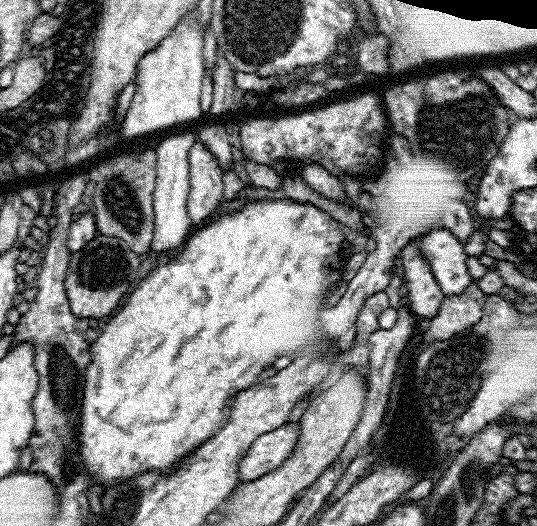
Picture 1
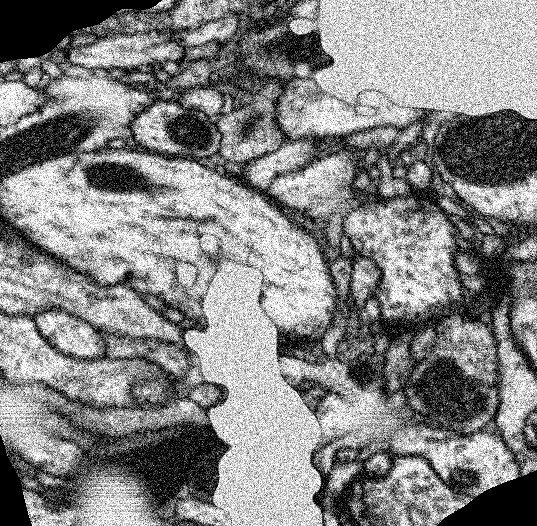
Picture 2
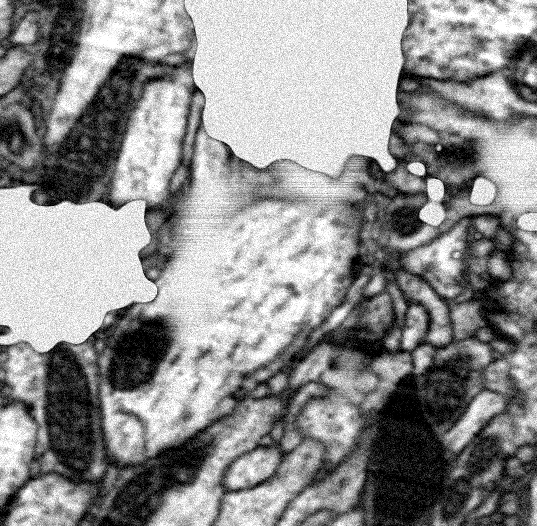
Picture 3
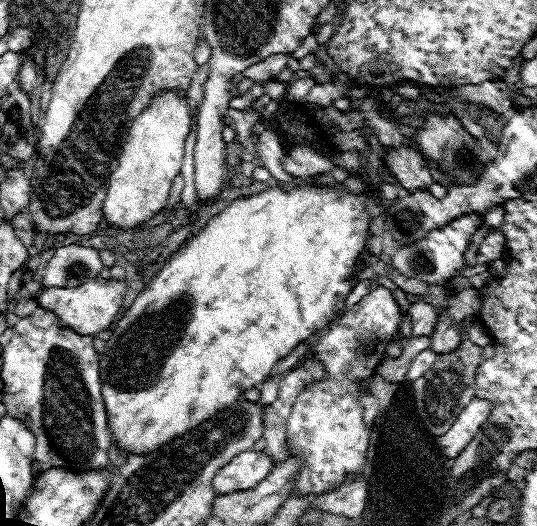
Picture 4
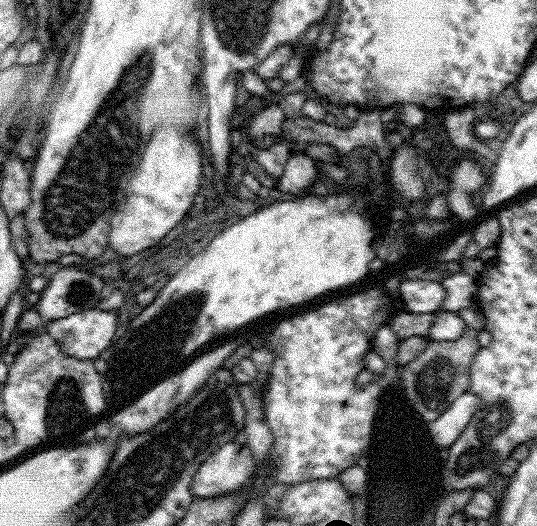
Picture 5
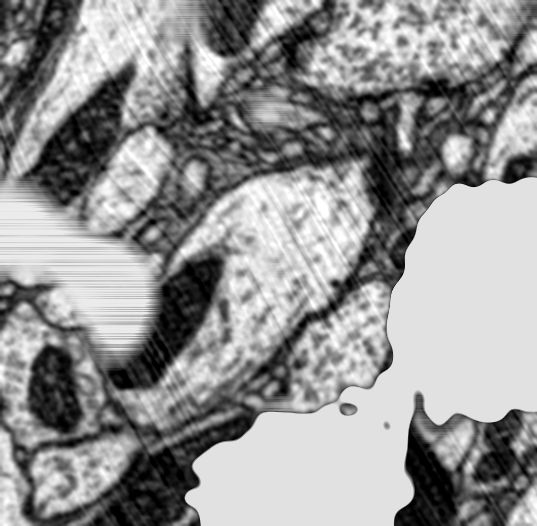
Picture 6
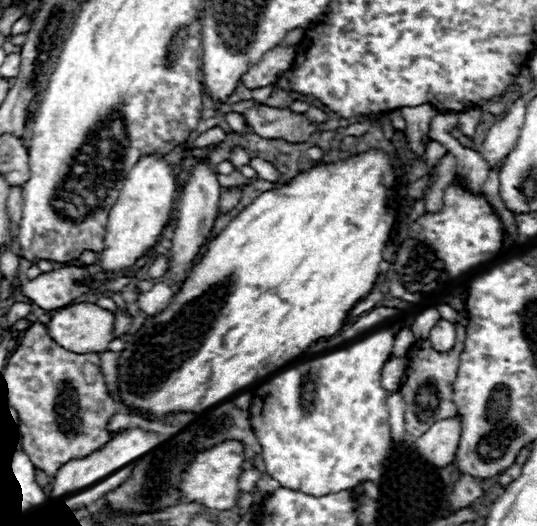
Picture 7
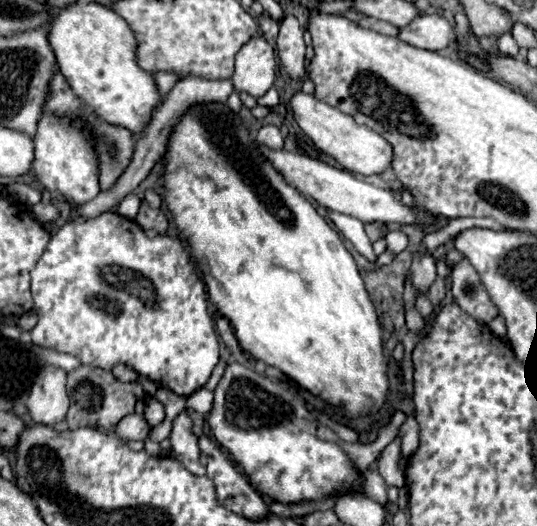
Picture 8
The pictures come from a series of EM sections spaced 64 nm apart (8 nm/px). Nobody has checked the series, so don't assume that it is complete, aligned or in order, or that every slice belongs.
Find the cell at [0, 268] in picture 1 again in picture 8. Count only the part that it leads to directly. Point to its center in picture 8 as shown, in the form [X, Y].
[398, 11]

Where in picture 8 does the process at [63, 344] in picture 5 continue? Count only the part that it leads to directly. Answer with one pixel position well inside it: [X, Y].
[253, 71]

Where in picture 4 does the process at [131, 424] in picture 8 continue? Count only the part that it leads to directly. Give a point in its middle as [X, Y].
[447, 338]

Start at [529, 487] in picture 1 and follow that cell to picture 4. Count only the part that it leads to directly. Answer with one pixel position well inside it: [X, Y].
[500, 511]

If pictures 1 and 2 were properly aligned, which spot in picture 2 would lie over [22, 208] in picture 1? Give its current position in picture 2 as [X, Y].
[210, 45]

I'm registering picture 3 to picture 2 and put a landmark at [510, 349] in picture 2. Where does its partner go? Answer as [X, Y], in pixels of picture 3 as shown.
[443, 79]

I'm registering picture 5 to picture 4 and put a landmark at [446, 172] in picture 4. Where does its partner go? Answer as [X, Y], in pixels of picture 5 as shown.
[448, 190]

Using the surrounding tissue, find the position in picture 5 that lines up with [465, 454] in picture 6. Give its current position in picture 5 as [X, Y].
[456, 439]

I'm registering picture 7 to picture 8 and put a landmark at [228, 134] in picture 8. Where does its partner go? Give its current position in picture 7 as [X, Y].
[157, 349]

